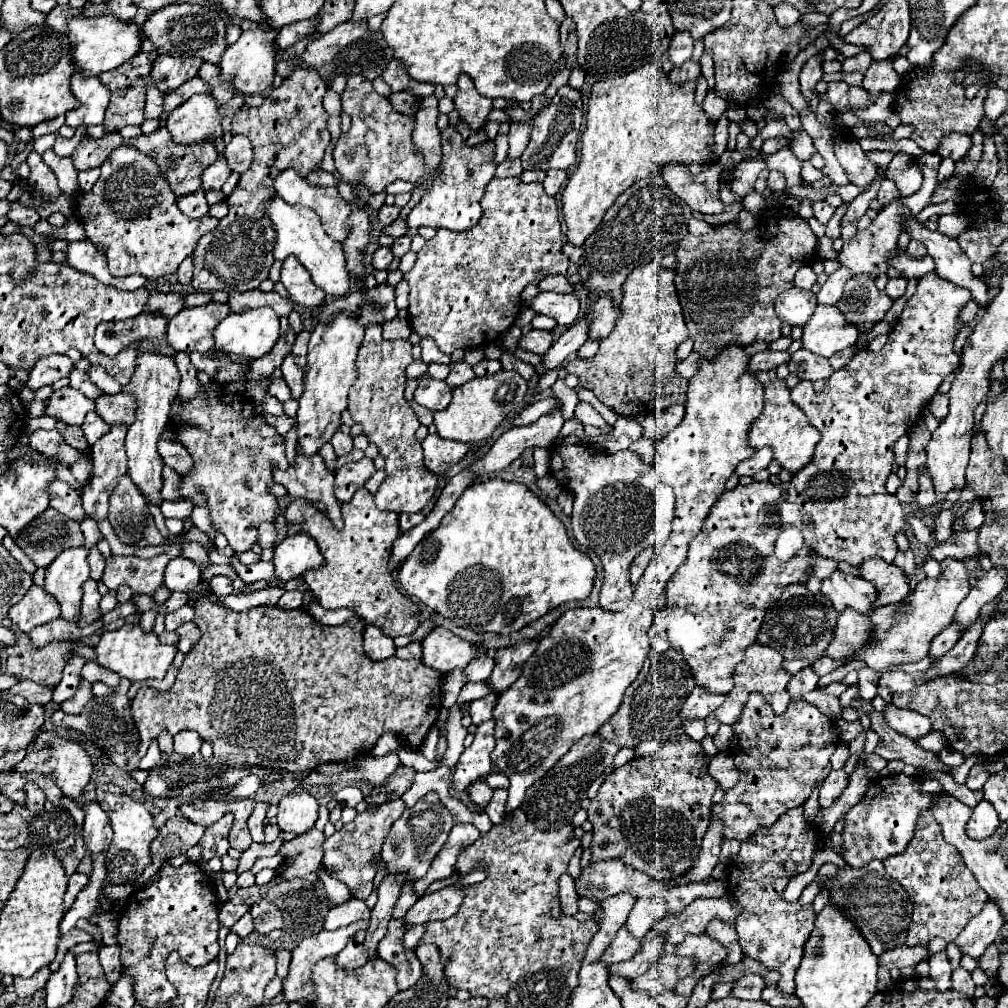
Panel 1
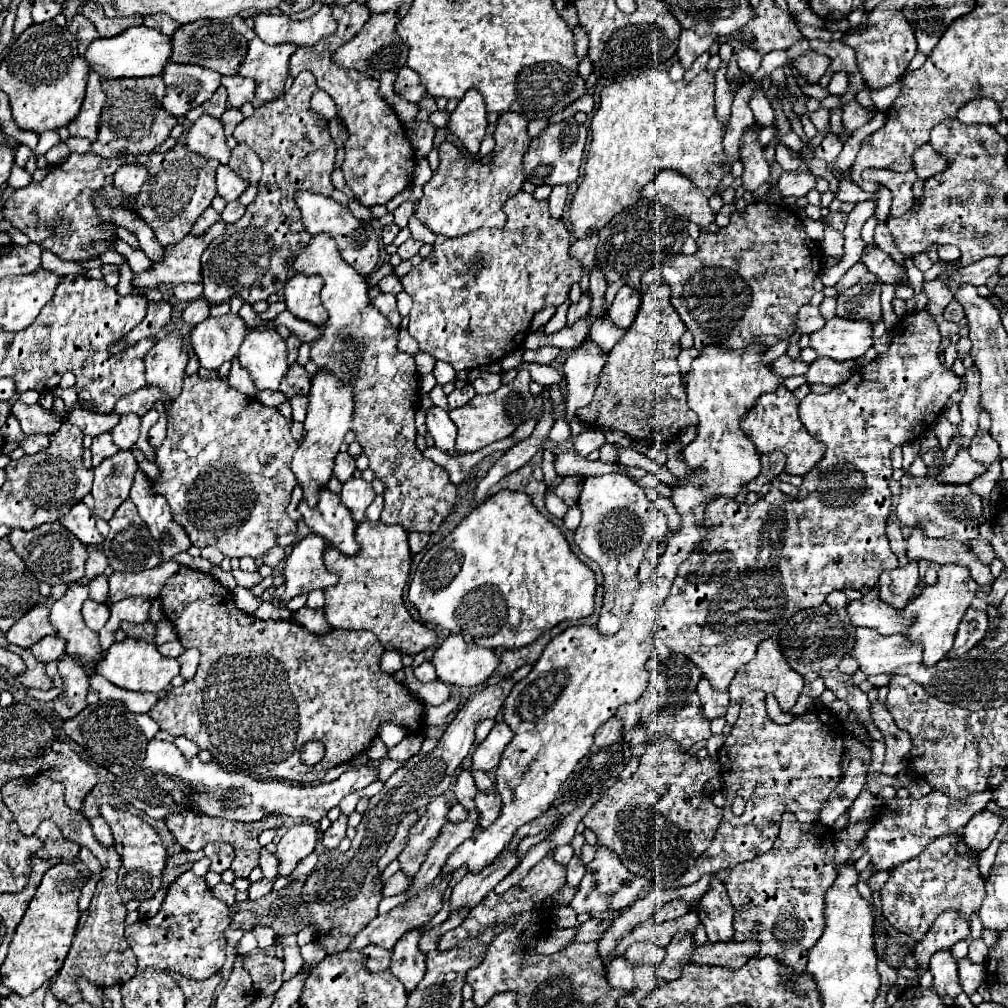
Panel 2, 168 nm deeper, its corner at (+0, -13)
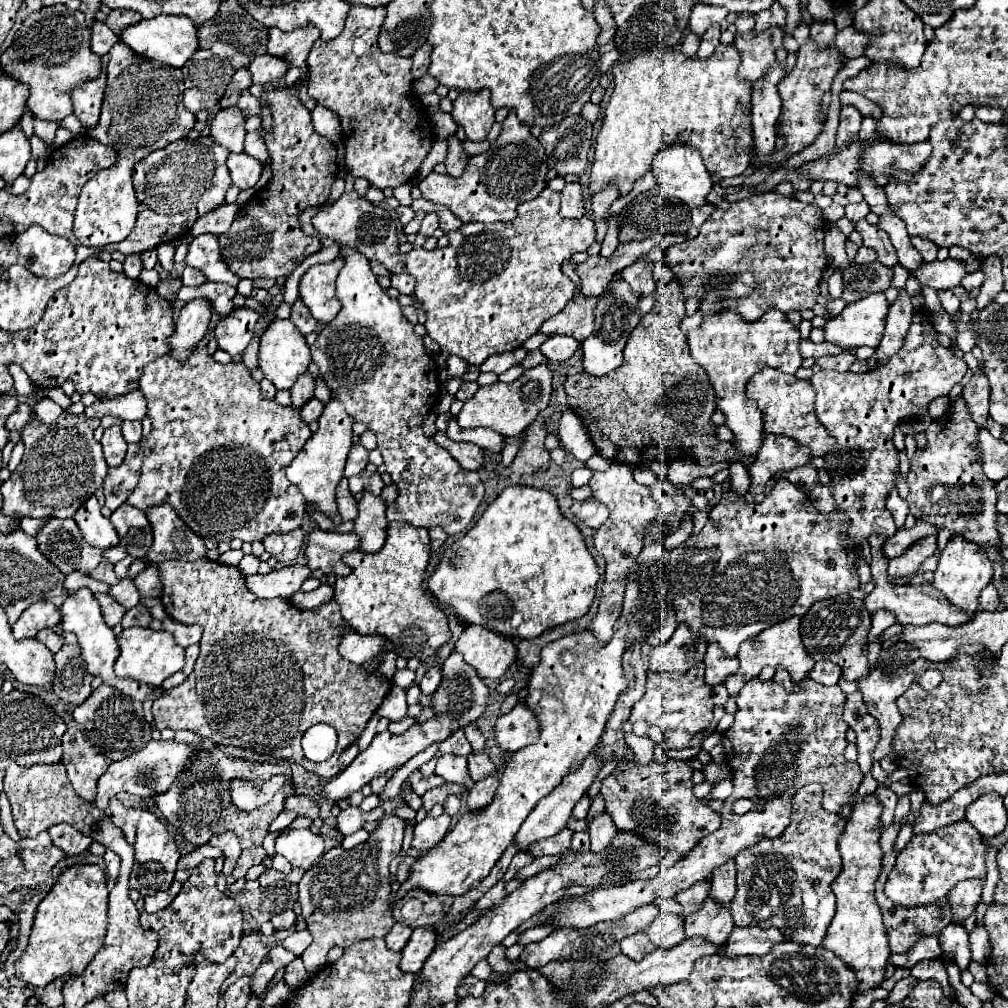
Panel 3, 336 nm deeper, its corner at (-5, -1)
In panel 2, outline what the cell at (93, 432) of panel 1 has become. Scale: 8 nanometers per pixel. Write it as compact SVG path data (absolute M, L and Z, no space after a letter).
M101 434L101 436L93 438L91 452L93 452L93 466L99 466L105 458L115 456L119 452L119 448L113 444L111 434Z

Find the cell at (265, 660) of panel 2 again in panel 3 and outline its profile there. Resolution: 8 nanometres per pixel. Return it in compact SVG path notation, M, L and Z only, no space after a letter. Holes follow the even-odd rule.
M166 560L158 564L162 590L162 604L178 622L198 624L204 628L200 640L200 656L194 666L194 672L176 688L166 690L166 696L154 700L152 714L156 720L156 728L188 728L198 732L204 738L214 740L214 744L226 754L248 762L274 762L274 760L290 760L306 768L308 772L332 778L338 770L338 756L344 748L352 746L368 720L374 716L376 708L382 704L386 694L392 688L392 682L380 674L380 660L386 650L380 650L366 664L352 664L340 656L338 646L344 634L350 628L342 614L338 612L338 604L334 600L326 602L316 610L298 610L290 602L282 598L262 600L254 596L240 574L238 568L226 566L220 562L204 560ZM312 724L330 724L338 732L338 748L326 762L310 762L300 746L302 734Z

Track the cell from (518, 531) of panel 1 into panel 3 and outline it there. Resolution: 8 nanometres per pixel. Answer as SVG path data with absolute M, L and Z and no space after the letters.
M508 486L478 522L450 544L450 550L446 544L426 584L444 608L464 618L464 622L480 624L508 638L536 638L552 626L584 616L594 600L598 580L600 572L594 556L588 552L576 524L560 514L556 498L546 490Z

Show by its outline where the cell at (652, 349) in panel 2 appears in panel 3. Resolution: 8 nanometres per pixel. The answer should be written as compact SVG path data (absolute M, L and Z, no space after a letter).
M674 278L666 286L658 288L658 298L648 314L642 316L638 328L630 334L630 340L624 348L624 362L612 370L608 376L592 378L588 374L566 376L566 396L568 406L580 416L586 424L594 446L614 462L626 462L630 466L644 466L654 458L664 460L666 464L674 458L694 456L698 464L714 464L722 460L740 460L744 464L752 464L754 458L744 458L734 446L726 442L718 442L714 438L716 426L710 422L710 416L716 410L714 390L708 382L706 372L692 360L690 348L686 344L686 336L680 330L680 322L686 316L684 298L680 290L680 282Z

